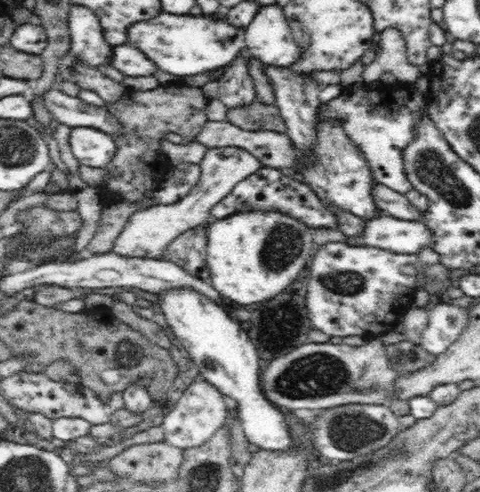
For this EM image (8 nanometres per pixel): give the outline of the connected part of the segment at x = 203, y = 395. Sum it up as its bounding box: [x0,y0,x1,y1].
[161,377,232,449]

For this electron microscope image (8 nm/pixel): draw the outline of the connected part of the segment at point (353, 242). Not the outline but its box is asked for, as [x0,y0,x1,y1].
[346,214,433,254]

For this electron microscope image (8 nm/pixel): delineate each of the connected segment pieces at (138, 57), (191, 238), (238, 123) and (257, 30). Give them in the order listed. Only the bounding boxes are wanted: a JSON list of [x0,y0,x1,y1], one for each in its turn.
[[112,44,158,76],[166,221,210,281],[226,100,287,134],[245,5,301,67]]

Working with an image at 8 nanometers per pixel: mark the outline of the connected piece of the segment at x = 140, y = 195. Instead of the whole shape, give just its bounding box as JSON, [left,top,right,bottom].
[104,83,209,209]

